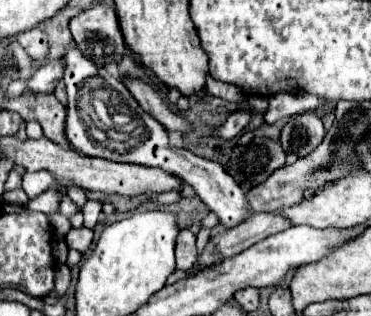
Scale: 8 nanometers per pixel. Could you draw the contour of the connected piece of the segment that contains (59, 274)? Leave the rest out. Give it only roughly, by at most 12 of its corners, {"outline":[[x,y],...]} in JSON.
{"outline":[[58,266],[54,278],[54,290],[64,296],[70,284],[70,268]]}

